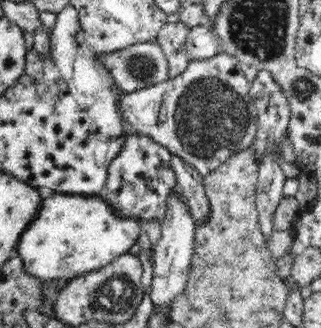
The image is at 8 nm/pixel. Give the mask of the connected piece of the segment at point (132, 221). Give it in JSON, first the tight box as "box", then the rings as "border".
{"box":[17,193,142,282],"border":[[[48,193],[42,202],[36,220],[21,237],[17,252],[24,257],[25,268],[43,280],[56,279],[65,282],[101,267],[107,266],[118,256],[128,254],[130,247],[141,239],[142,218],[126,217],[117,213],[117,208],[101,193]]]}

